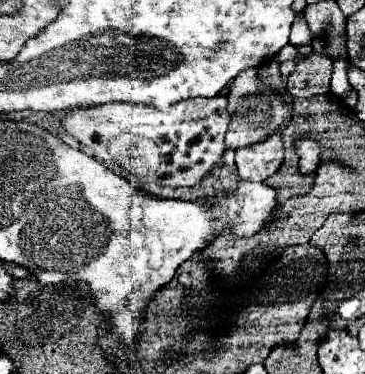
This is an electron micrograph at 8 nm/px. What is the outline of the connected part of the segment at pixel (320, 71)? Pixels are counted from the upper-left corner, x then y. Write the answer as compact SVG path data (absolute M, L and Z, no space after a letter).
M310 52L306 58L300 58L294 66L294 72L288 76L286 90L292 96L308 98L314 94L326 94L330 90L332 60L326 54Z

